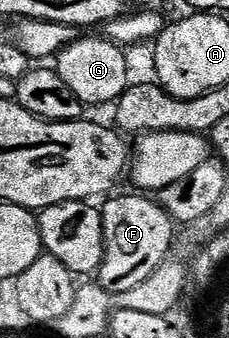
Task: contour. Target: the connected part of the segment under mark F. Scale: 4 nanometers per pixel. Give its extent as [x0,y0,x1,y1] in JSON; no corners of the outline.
[96,193,176,296]

